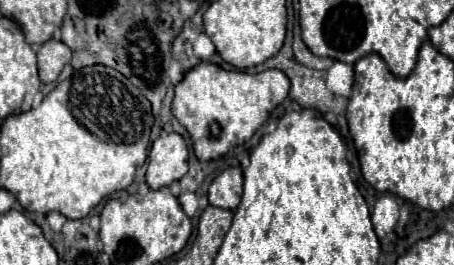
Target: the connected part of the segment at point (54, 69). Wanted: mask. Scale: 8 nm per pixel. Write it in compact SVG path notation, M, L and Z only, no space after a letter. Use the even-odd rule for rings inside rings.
M60 40L44 42L40 46L40 50L38 50L40 80L46 82L46 84L54 82L60 76L64 64L70 62L70 56L72 56L72 52L70 52L70 48L64 42L60 42Z

